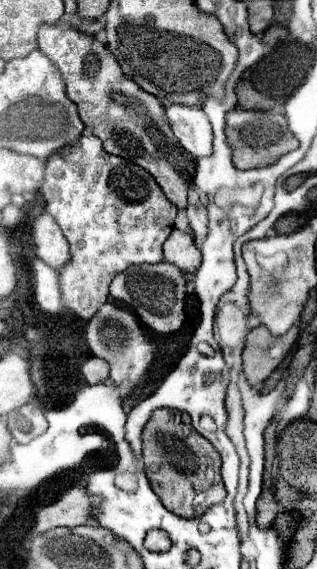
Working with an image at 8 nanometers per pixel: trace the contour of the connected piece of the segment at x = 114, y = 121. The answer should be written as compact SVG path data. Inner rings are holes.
M44 24L38 32L38 48L48 54L48 58L60 68L64 82L66 82L66 94L68 98L78 106L78 114L86 128L92 130L94 136L98 136L104 144L104 150L108 154L116 154L120 158L128 158L134 164L148 170L158 186L164 190L166 198L180 210L188 206L188 188L192 182L192 176L196 172L196 160L180 148L180 142L176 136L172 136L172 128L168 128L168 120L164 120L164 106L160 100L148 92L144 92L132 78L124 76L120 64L116 58L108 52L106 46L102 46L94 36L74 30L72 26L62 24Z

